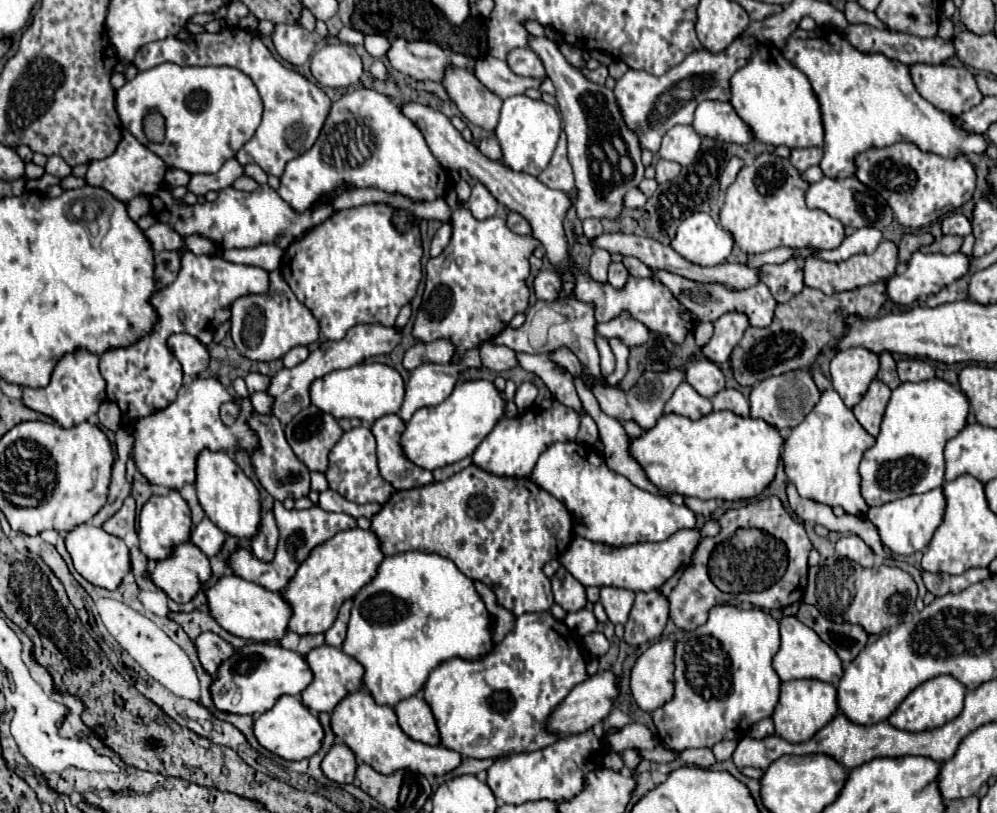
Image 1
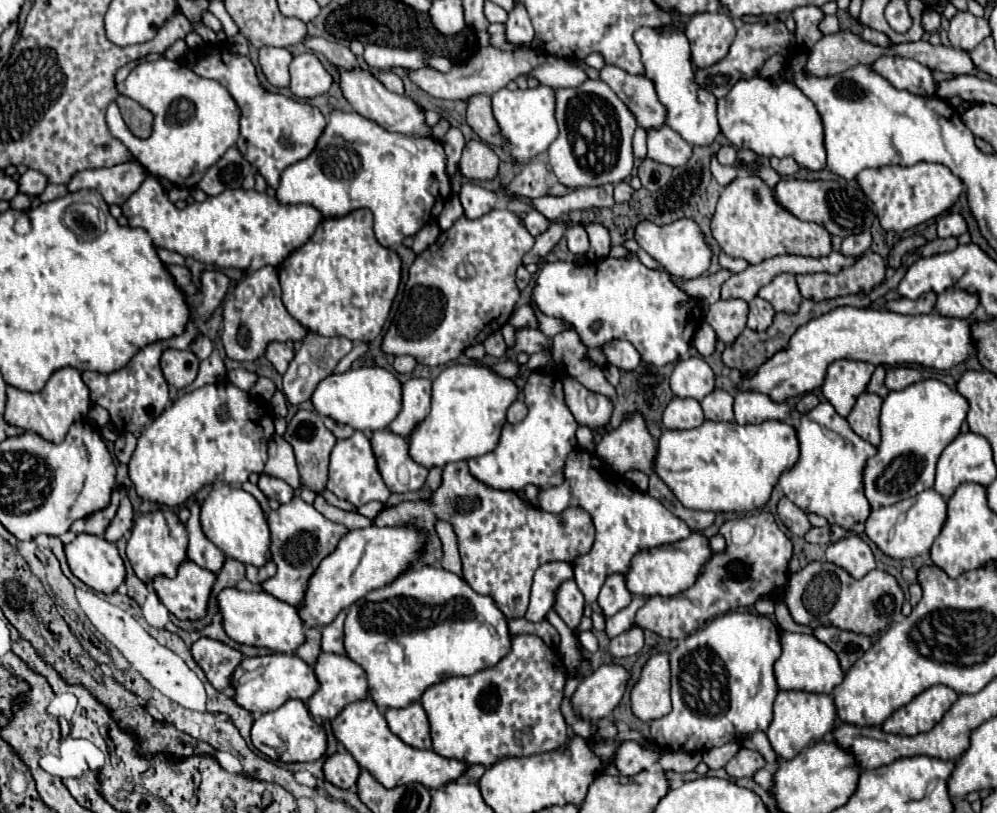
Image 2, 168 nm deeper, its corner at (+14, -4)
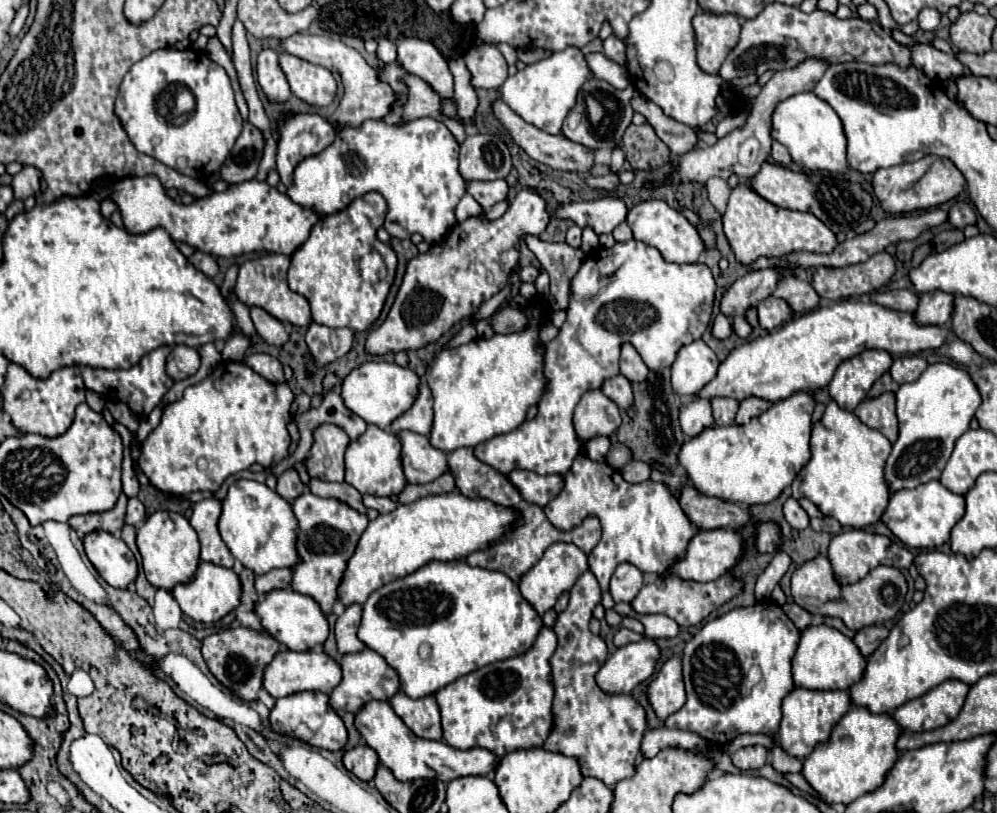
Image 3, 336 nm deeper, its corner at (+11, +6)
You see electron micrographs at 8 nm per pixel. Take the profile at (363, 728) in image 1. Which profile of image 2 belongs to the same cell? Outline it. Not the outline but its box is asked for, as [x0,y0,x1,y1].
[332,700,468,788]

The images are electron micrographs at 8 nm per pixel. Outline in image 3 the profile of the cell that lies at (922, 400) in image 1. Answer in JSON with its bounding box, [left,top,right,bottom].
[885,364,981,492]

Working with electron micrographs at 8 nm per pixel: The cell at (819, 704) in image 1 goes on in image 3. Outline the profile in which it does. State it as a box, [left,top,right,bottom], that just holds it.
[779,688,851,760]

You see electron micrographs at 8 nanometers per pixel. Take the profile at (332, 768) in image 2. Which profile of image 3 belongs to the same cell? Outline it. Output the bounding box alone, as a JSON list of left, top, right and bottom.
[343,744,377,780]

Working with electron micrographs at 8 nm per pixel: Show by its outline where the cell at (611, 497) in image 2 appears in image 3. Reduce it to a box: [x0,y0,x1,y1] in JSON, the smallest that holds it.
[545,452,695,592]

